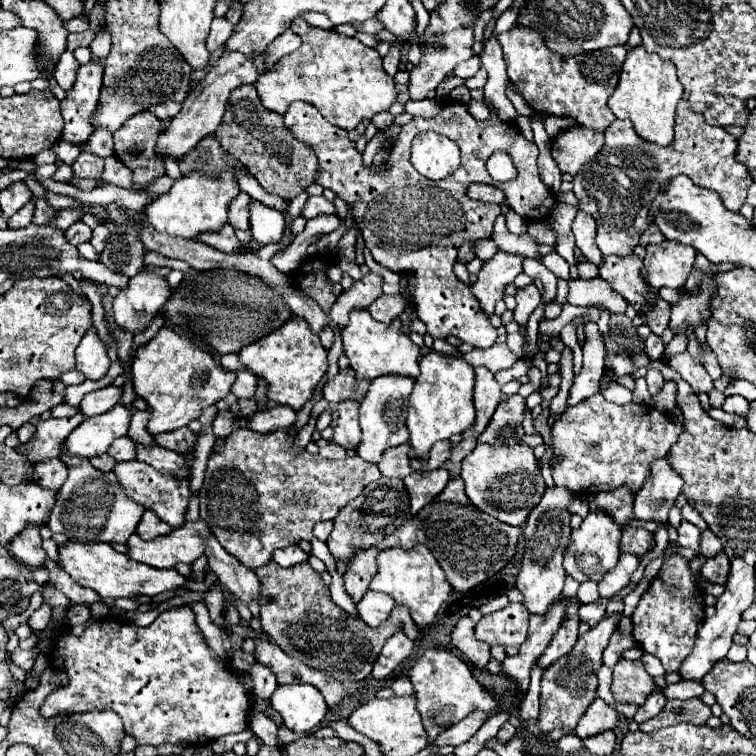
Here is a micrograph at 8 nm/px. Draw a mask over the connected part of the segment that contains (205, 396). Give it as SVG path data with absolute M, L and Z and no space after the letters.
M164 325L154 339L140 345L132 361L132 383L138 397L146 399L150 421L148 431L152 435L166 433L188 425L188 421L198 419L200 411L224 399L236 379L234 371L226 371L216 365L212 353L202 349L192 337L182 335L172 325Z

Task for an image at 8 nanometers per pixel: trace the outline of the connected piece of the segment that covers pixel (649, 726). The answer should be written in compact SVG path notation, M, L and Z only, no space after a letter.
M672 699L666 703L666 707L650 721L644 721L640 725L640 731L644 733L652 733L656 729L662 729L662 727L672 727L672 725L678 725L678 723L694 723L694 725L706 725L706 721L710 719L712 711L710 707L702 701L702 699L686 699L686 701L680 701L680 699Z

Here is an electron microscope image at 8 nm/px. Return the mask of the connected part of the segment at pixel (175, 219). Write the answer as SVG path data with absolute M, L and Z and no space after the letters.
M192 173L174 181L168 193L156 197L144 209L146 223L158 233L182 239L196 239L206 231L220 231L228 221L228 205L238 191L240 189L232 181L232 177L204 177L204 173Z

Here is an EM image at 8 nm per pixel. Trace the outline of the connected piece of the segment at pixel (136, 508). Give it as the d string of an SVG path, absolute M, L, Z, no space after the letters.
M62 453L60 459L68 465L68 479L58 491L58 499L48 521L52 533L62 533L70 541L80 543L128 543L140 523L144 507L122 495L114 473L102 473L94 469L86 457L72 457L72 453Z

